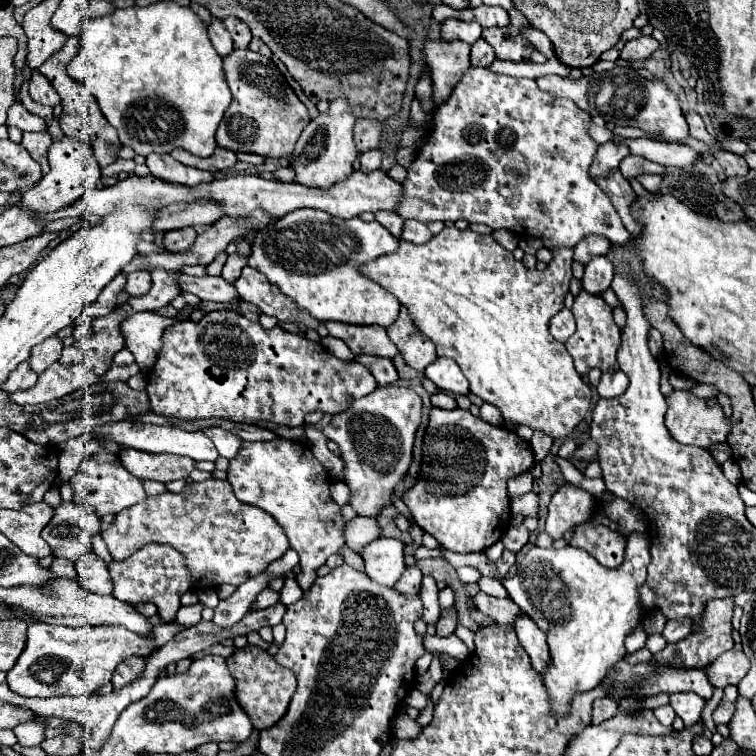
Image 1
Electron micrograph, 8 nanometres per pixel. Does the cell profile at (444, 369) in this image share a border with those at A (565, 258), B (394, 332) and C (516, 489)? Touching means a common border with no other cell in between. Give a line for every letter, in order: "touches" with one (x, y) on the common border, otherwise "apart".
A: touches (459, 368)
B: touches (430, 364)
C: apart

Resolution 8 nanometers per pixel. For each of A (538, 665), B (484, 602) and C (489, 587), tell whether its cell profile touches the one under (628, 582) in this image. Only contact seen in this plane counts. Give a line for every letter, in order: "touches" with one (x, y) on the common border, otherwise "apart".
A: touches (544, 635)
B: touches (515, 603)
C: touches (504, 587)

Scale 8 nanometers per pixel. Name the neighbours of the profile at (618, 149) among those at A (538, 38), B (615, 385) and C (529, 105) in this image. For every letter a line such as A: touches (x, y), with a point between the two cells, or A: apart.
A: apart
B: apart
C: touches (591, 163)

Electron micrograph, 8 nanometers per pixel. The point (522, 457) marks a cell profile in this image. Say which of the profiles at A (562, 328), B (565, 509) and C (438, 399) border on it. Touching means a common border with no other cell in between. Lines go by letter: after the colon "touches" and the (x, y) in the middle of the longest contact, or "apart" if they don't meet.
A: apart
B: apart
C: touches (444, 408)

